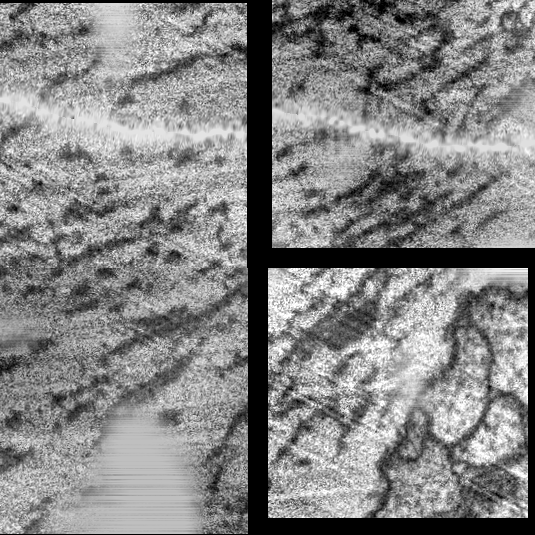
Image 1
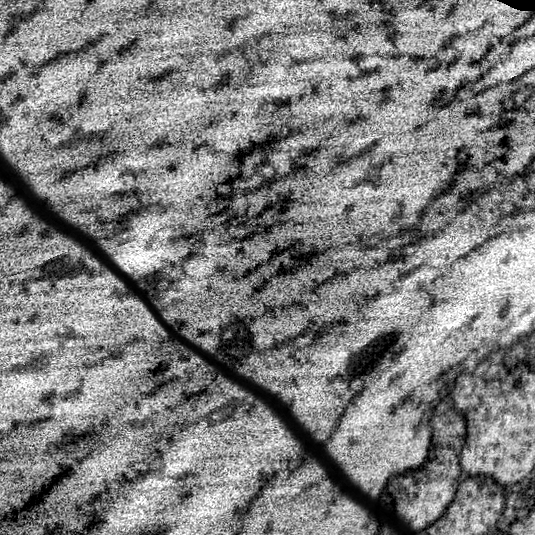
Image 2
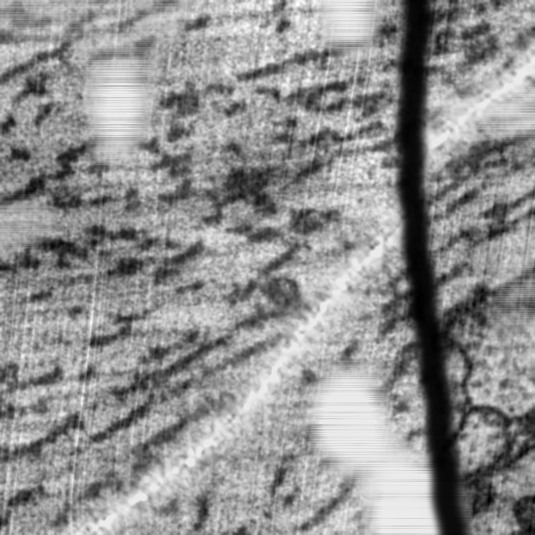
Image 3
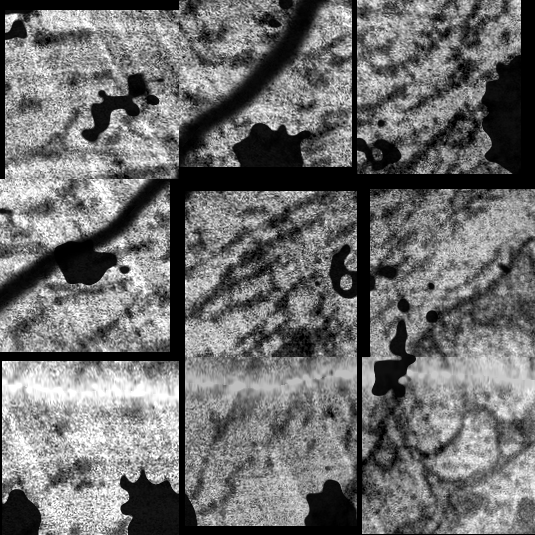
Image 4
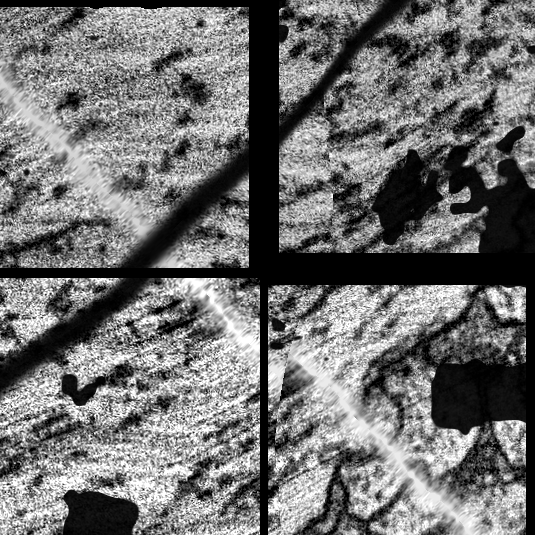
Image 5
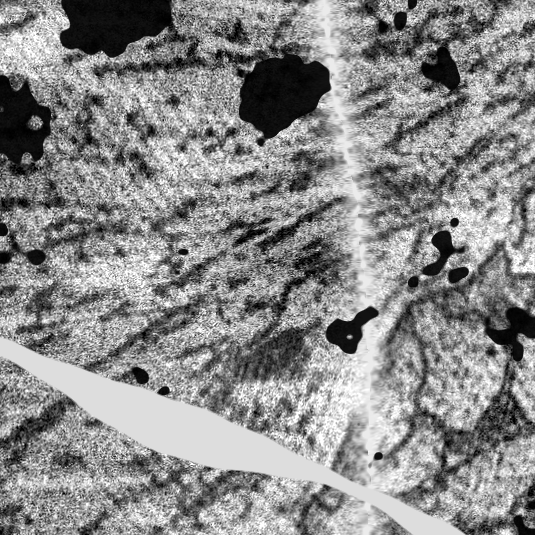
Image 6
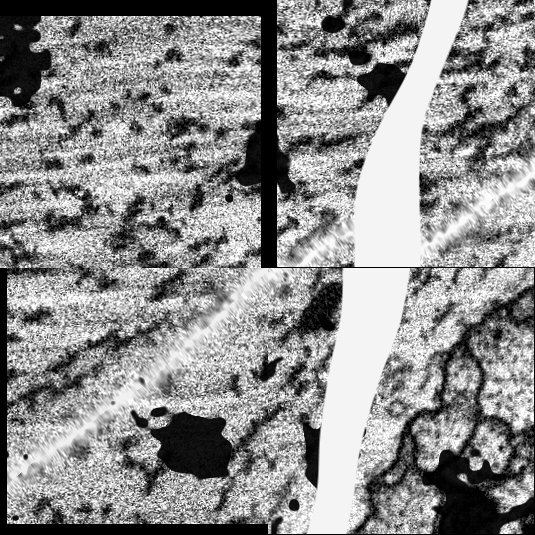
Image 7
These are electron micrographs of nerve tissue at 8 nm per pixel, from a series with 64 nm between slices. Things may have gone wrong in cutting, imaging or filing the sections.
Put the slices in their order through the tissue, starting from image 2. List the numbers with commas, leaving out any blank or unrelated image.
2, 3, 7, 5, 1, 4, 6

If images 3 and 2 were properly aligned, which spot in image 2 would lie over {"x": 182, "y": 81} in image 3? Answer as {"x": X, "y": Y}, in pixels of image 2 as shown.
{"x": 113, "y": 144}

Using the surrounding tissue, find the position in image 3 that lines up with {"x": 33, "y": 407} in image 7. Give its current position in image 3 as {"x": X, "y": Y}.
{"x": 99, "y": 413}

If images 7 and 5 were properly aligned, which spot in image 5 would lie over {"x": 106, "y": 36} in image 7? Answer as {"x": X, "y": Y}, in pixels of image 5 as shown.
{"x": 118, "y": 109}

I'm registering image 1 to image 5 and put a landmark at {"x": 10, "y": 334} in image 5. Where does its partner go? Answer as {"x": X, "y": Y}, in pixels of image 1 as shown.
{"x": 36, "y": 240}

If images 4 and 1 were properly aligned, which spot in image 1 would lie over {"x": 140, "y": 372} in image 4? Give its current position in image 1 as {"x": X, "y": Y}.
{"x": 177, "y": 386}

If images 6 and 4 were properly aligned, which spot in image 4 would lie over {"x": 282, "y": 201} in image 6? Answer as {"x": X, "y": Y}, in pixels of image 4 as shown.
{"x": 284, "y": 195}

